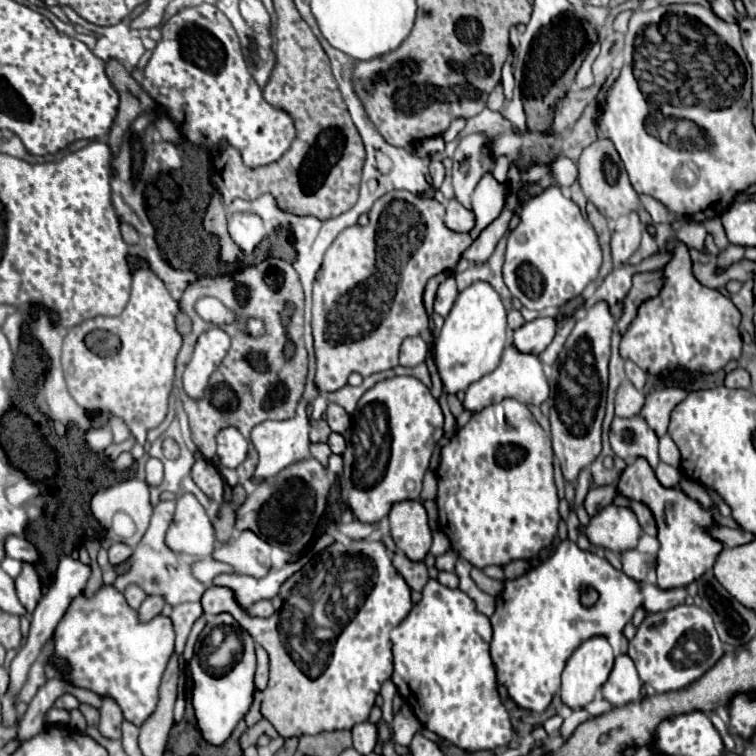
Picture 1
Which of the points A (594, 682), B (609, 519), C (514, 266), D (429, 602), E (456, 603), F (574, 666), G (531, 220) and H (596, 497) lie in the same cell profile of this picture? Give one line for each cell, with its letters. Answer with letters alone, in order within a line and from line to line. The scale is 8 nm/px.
A F
B
C G
D E
H

